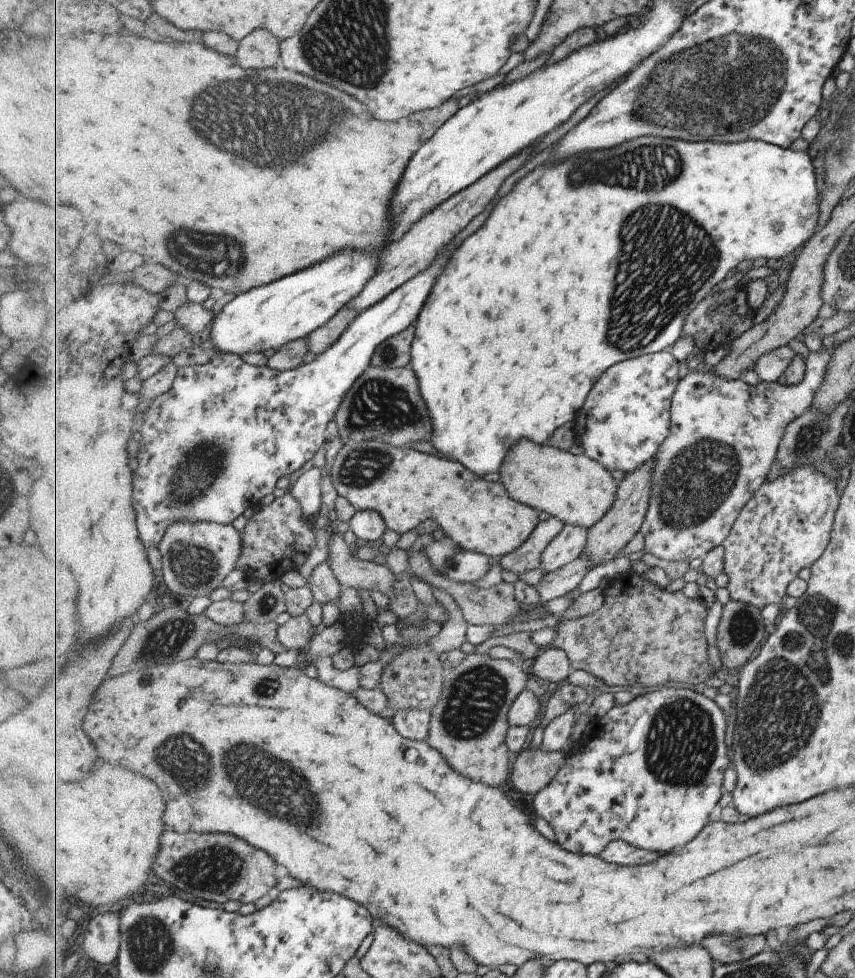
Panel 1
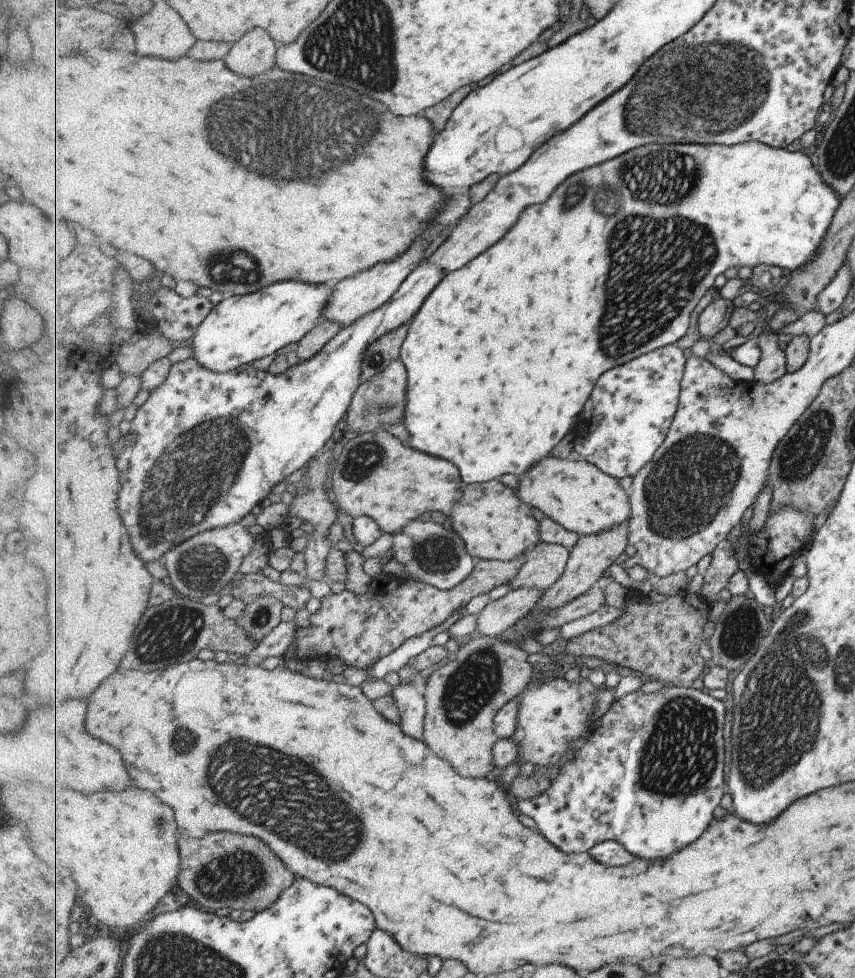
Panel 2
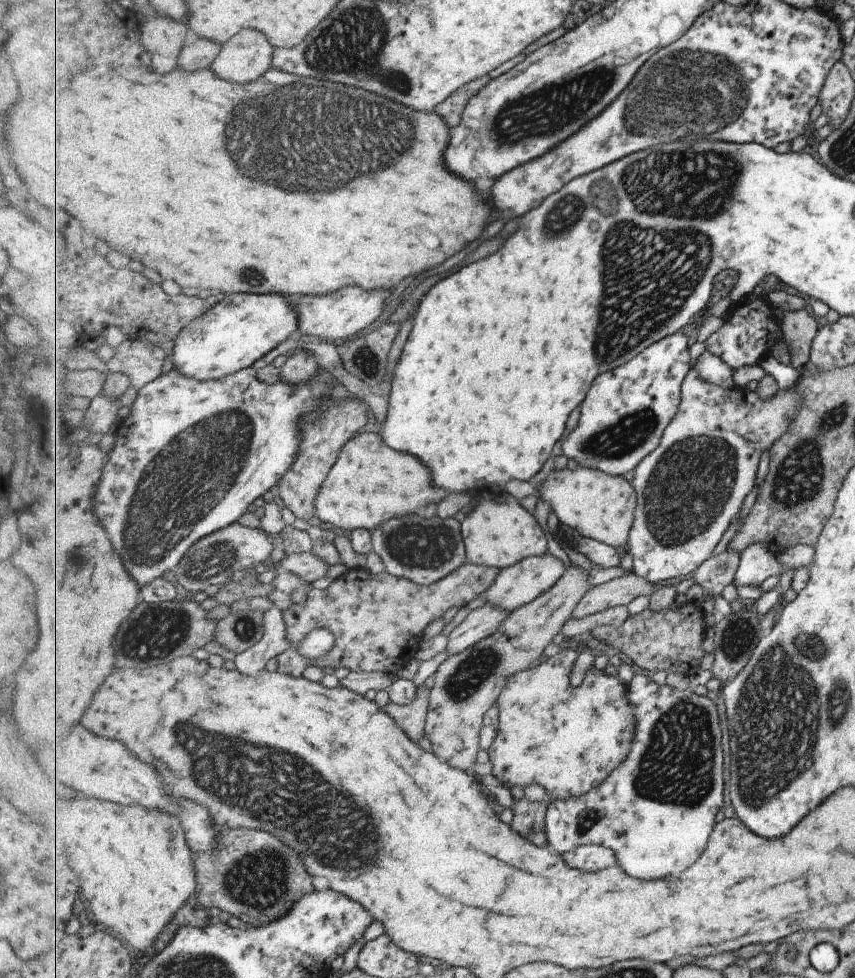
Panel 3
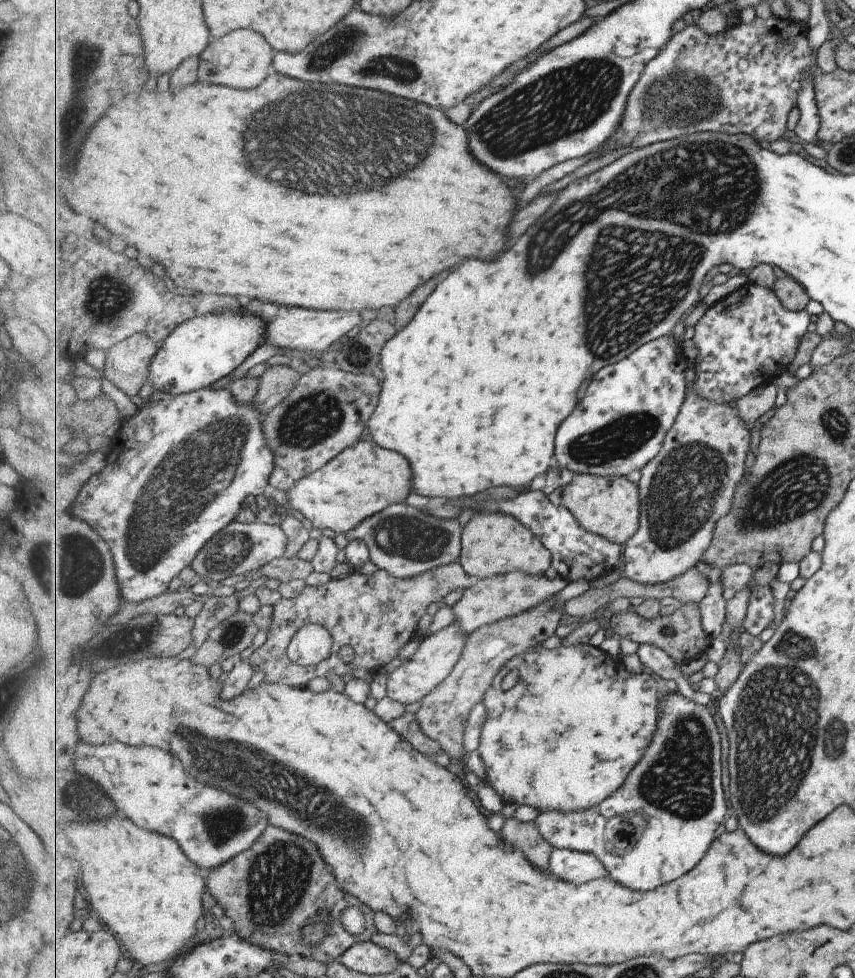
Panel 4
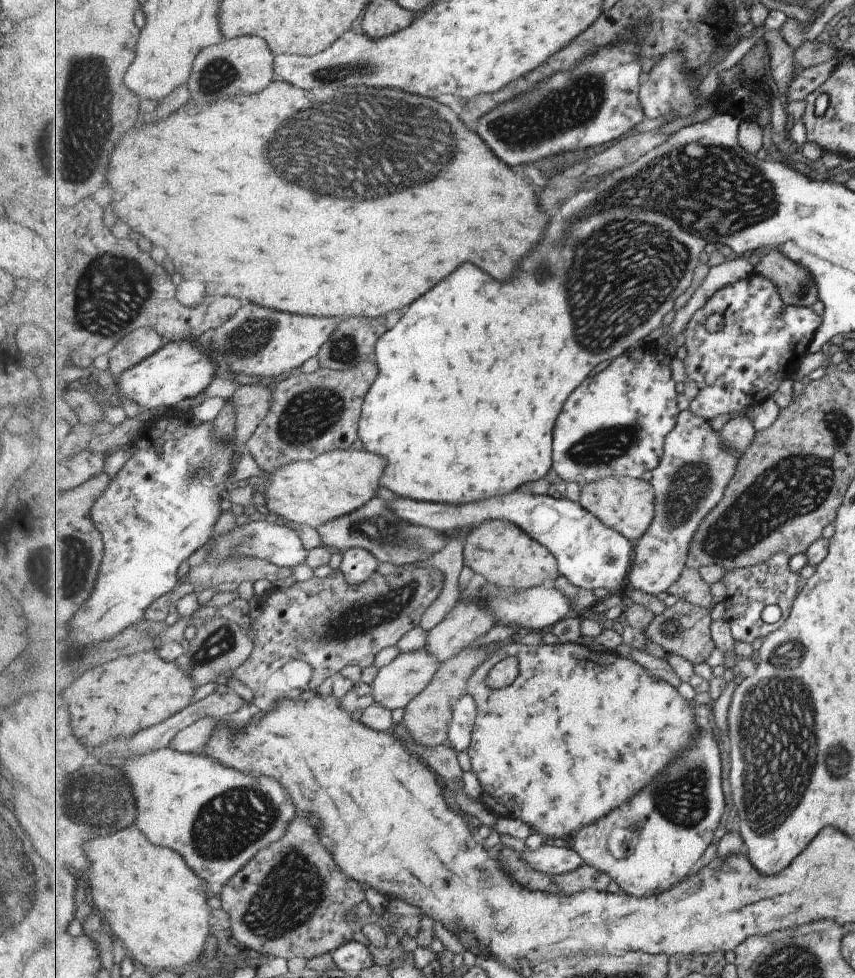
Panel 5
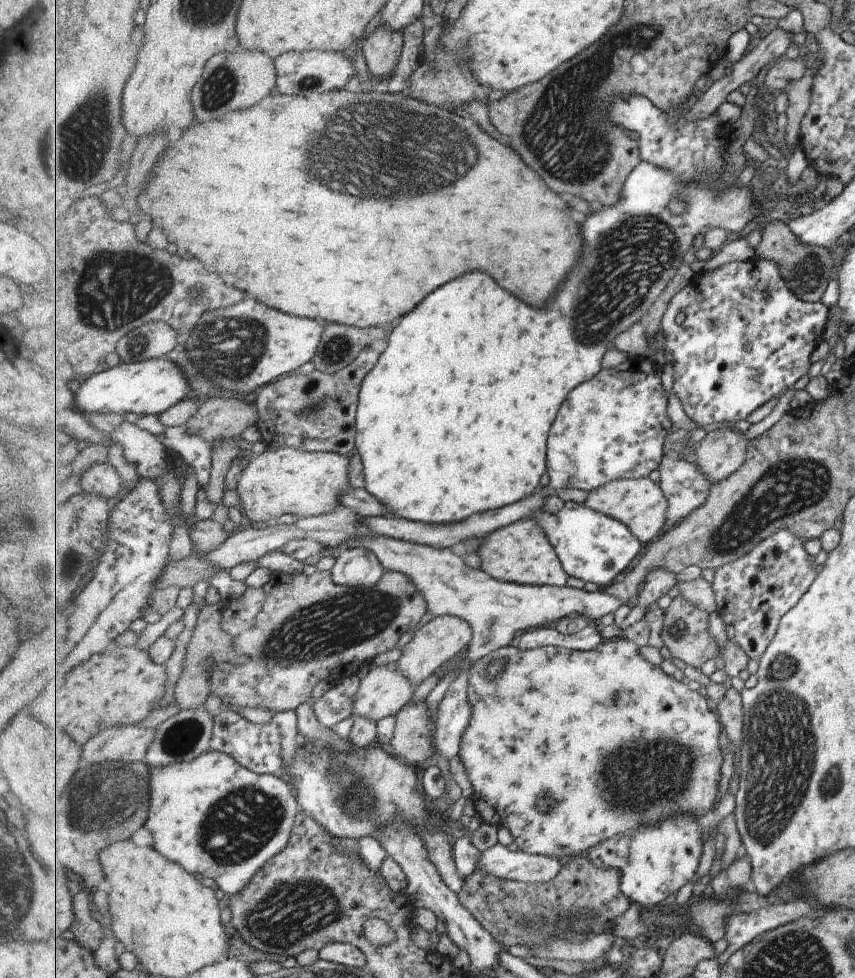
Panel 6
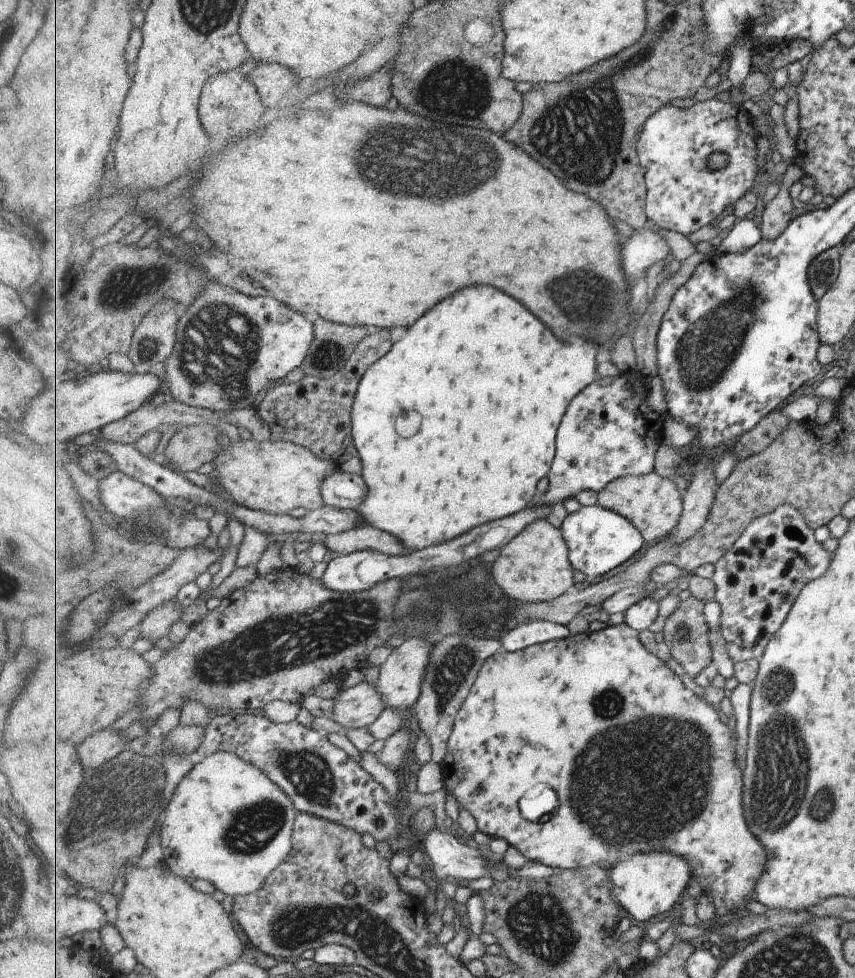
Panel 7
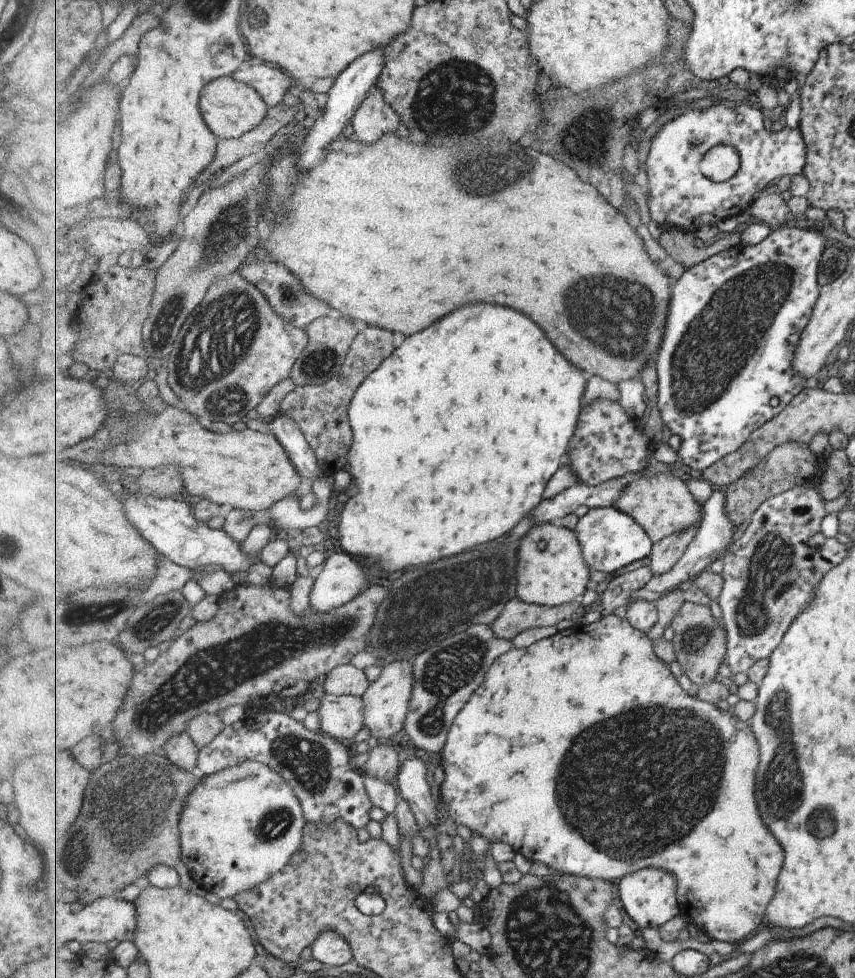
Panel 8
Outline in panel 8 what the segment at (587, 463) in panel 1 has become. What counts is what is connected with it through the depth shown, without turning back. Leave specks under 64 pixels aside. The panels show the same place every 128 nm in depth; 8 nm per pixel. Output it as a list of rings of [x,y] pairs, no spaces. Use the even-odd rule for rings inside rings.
[[[666,467],[643,475],[636,482],[630,482],[613,506],[632,516],[649,533],[654,543],[685,530],[703,518],[700,514],[703,504],[695,500],[695,496],[689,492],[685,479],[678,472],[677,475],[670,473]]]

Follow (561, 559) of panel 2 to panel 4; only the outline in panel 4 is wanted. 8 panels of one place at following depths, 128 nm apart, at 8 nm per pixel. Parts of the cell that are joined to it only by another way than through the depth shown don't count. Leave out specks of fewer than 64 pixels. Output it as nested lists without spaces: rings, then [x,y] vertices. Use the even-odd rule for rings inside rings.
[[[515,571],[504,575],[495,575],[479,579],[472,587],[464,591],[461,600],[453,607],[455,619],[464,633],[471,634],[477,628],[509,618],[544,603],[559,592],[552,578],[545,575],[532,575],[525,571]]]

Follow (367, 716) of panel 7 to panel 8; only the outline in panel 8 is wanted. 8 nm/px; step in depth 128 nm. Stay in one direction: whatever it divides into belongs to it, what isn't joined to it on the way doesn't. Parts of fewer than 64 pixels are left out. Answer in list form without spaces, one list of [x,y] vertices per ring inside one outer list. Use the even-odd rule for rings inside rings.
[[[324,694],[319,710],[321,732],[346,743],[365,726],[365,707],[362,696]]]

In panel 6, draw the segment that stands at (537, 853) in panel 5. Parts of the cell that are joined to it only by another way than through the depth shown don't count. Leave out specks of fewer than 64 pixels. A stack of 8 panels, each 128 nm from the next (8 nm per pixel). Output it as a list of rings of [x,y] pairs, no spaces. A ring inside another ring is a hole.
[[[499,842],[485,851],[476,862],[485,873],[497,875],[503,882],[521,881],[524,883],[549,883],[565,865],[559,857],[530,853],[521,849],[516,851]]]

